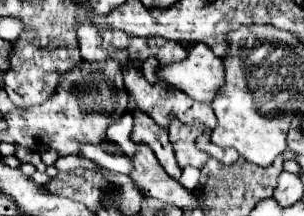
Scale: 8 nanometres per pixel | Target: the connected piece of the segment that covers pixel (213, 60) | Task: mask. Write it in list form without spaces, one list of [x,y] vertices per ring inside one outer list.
[[[196,43],[188,51],[186,61],[158,69],[158,77],[162,77],[162,81],[168,85],[178,85],[178,89],[182,89],[186,95],[204,103],[210,103],[226,83],[222,59],[202,43]]]

